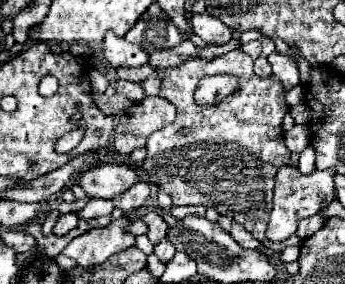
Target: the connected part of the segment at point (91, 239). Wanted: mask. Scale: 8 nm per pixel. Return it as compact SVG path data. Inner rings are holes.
M127 216L113 220L105 228L91 230L83 236L77 236L65 246L63 254L69 258L75 258L81 268L93 268L99 262L105 262L109 256L127 250L135 244L135 236L127 232L129 220Z

